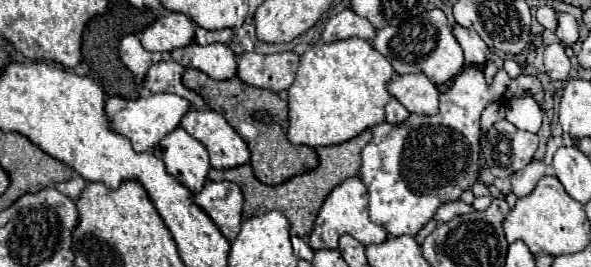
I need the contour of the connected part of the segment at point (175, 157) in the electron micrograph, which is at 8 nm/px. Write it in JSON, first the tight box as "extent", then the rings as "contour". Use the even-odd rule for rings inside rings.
{"extent":[153,128,211,194],"contour":[[[175,128],[153,148],[153,154],[165,162],[167,172],[183,186],[195,194],[201,192],[211,164],[207,148],[197,138],[183,128]]]}

